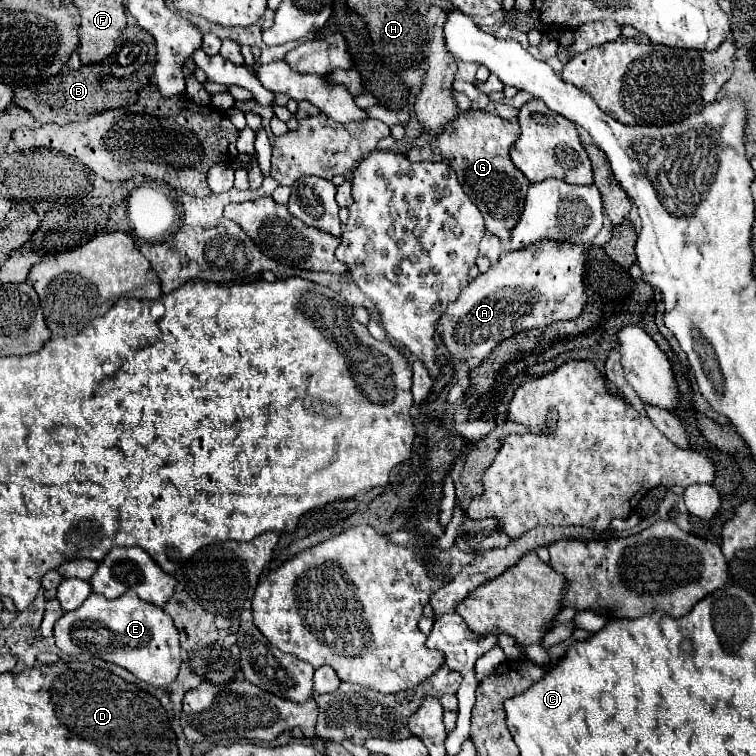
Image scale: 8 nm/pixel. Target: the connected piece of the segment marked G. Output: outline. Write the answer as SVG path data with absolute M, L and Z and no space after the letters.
M468 111L444 129L444 159L456 171L458 181L466 195L478 205L484 215L486 231L500 237L500 241L510 241L510 231L516 227L522 211L524 197L530 181L520 169L512 165L510 147L520 137L518 121L506 121L494 113Z

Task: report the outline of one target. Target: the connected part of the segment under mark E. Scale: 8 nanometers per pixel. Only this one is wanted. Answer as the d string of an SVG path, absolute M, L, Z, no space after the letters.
M92 593L84 605L74 611L66 611L54 623L56 647L66 655L92 655L114 665L120 665L134 673L138 679L154 685L166 687L176 679L182 665L180 637L174 623L160 607L142 601L136 593L124 593L118 599L106 599Z

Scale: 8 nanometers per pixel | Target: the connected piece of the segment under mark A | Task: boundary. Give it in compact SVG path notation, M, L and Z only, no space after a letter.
M552 239L536 241L534 245L516 249L516 251L504 251L500 259L486 271L480 273L476 279L472 279L460 293L460 297L448 305L446 313L438 321L438 329L442 331L440 337L444 345L450 349L452 355L458 359L484 359L490 355L490 351L502 343L504 339L528 331L534 327L546 327L556 321L576 319L584 309L588 295L584 287L584 265L586 265L586 245L574 245L574 243L560 243Z

